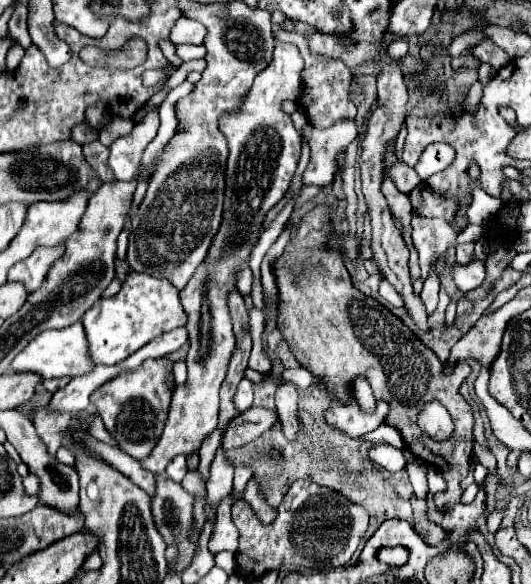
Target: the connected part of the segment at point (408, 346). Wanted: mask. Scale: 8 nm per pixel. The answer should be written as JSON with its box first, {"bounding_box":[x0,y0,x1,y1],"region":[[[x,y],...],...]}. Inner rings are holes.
{"bounding_box":[275,204,473,508],"region":[[[323,204],[313,208],[303,216],[285,252],[275,262],[275,282],[279,288],[277,328],[299,364],[321,376],[325,388],[339,402],[351,402],[347,384],[363,374],[369,380],[375,398],[385,400],[391,406],[385,422],[399,430],[407,448],[417,458],[437,466],[445,474],[447,489],[433,496],[435,506],[445,508],[445,504],[458,503],[463,494],[459,482],[467,476],[473,456],[473,414],[471,406],[459,394],[459,386],[469,376],[471,366],[461,360],[451,376],[441,376],[441,362],[407,326],[401,324],[399,318],[377,300],[363,296],[357,288],[353,292],[349,272],[343,266],[343,256],[339,256],[339,252],[327,252],[327,236],[331,236],[331,232],[335,232],[331,206]],[[429,400],[439,400],[453,418],[455,430],[451,438],[443,442],[437,442],[427,434],[417,434],[417,412]]]}

